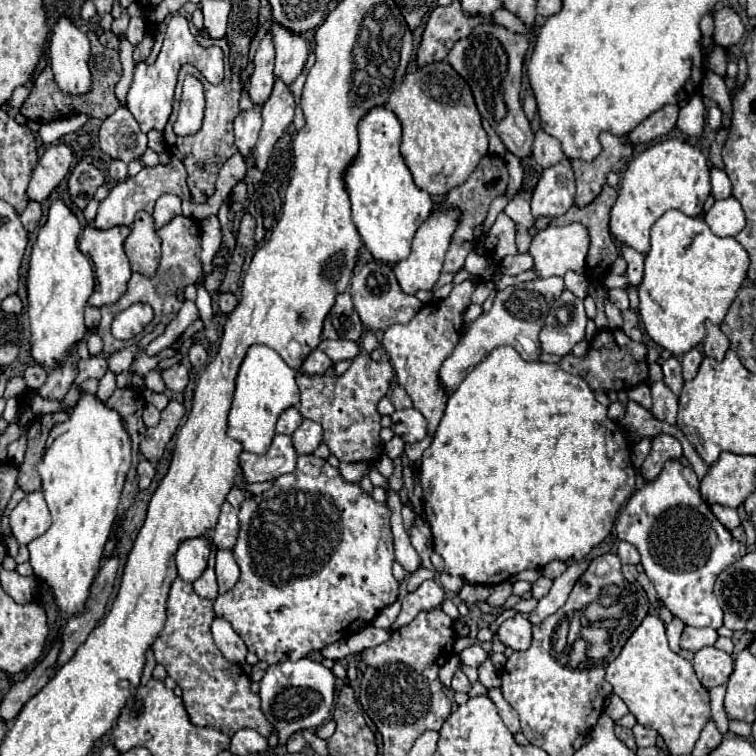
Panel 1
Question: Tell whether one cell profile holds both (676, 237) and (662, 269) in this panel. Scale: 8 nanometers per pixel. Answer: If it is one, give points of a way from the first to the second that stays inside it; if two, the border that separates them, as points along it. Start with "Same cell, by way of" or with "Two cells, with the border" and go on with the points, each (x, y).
Same cell, by way of (668, 253)

